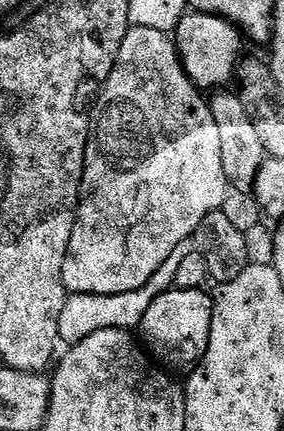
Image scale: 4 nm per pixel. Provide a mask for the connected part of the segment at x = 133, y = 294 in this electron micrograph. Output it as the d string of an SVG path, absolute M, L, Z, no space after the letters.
M177 248L165 263L155 272L155 277L145 287L137 287L137 291L129 291L121 295L85 295L84 293L72 293L68 296L65 307L61 311L59 320L60 342L73 346L81 339L93 335L97 331L106 329L125 329L135 331L143 324L145 311L149 311L149 303L157 299L165 290L174 286L174 276L177 273L177 265L181 263L184 250Z

